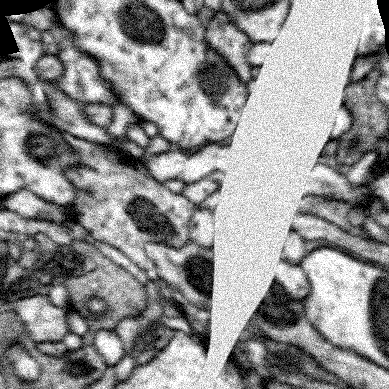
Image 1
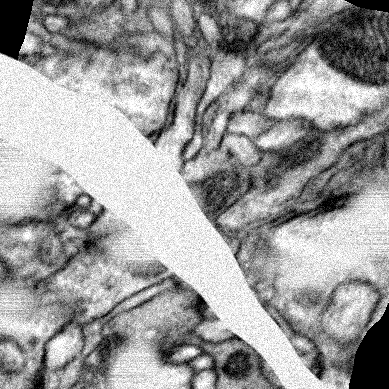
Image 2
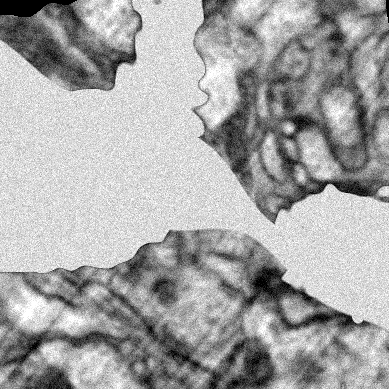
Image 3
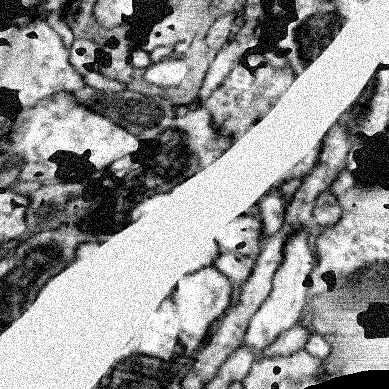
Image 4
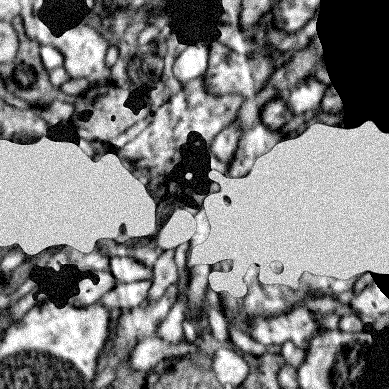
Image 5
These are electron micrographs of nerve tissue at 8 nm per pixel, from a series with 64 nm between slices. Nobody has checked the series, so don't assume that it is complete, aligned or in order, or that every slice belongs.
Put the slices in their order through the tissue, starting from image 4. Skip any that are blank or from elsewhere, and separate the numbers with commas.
4, 3, 1, 2, 5

